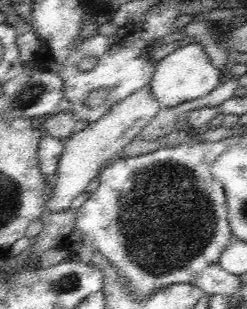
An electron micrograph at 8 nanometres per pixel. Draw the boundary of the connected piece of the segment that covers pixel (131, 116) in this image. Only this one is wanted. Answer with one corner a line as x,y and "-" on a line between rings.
148,86
143,87
131,93
129,97
121,99
119,103
115,103
97,121
88,122
85,129
65,138
64,150
55,173
56,183
52,186
46,208
55,212
71,208
71,202
77,195
85,192
87,184
100,175
101,165
117,159
123,147
138,137
141,129
159,110
160,105
156,97
151,95

